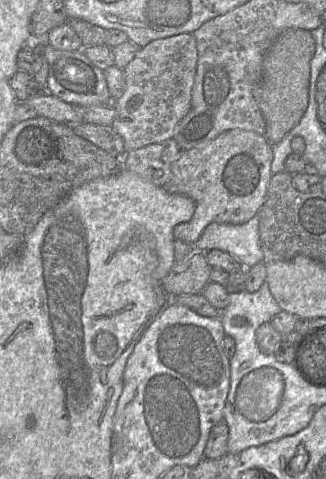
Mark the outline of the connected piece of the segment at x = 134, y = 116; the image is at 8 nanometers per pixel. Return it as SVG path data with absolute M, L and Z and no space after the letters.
M183 33L151 41L140 48L135 57L123 68L125 90L119 98L111 102L116 110L116 117L111 127L122 137L126 151L173 138L176 126L190 109L197 59L193 34Z

